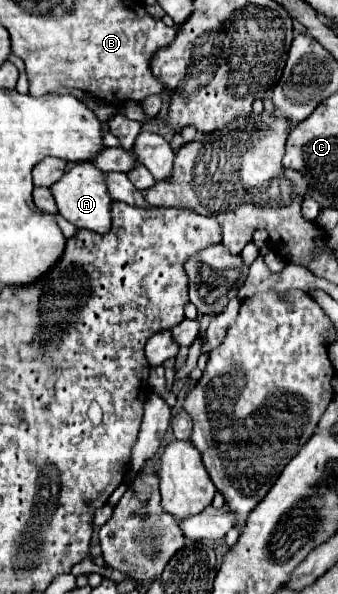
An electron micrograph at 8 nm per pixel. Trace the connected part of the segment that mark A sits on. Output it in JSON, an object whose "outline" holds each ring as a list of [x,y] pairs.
{"outline":[[[82,162],[82,164],[76,164],[70,172],[66,172],[62,176],[62,180],[58,180],[54,186],[50,186],[50,190],[58,204],[58,214],[62,214],[62,218],[72,222],[76,228],[94,230],[98,234],[106,234],[110,230],[112,198],[106,188],[106,172],[102,172],[100,168],[96,168],[90,162]]]}

